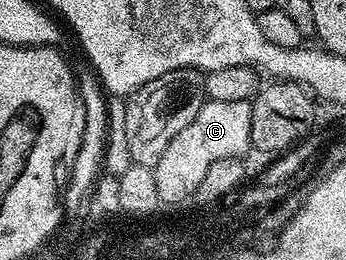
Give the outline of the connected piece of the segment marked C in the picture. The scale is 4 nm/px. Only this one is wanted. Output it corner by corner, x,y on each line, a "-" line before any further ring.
205,100
198,115
190,119
190,127
182,127
182,131
178,131
174,139
170,139
170,147
166,147
162,159
158,159
154,170
158,175
157,191
164,193
167,200
177,200
180,196
186,195
189,188
196,185
198,179
206,179
206,171
210,171
210,167
218,163
218,159
243,158
244,152
249,152
252,144
251,114
251,100
234,103

